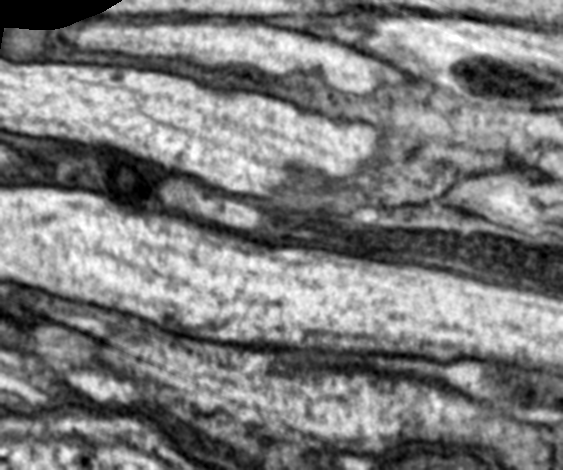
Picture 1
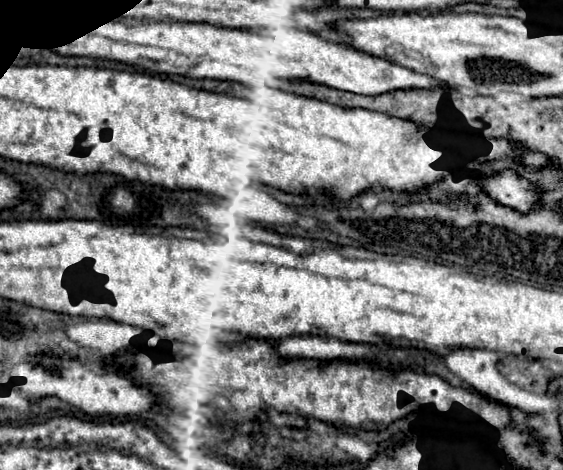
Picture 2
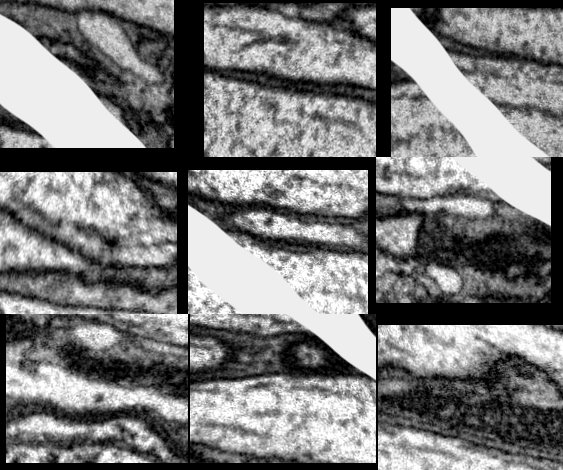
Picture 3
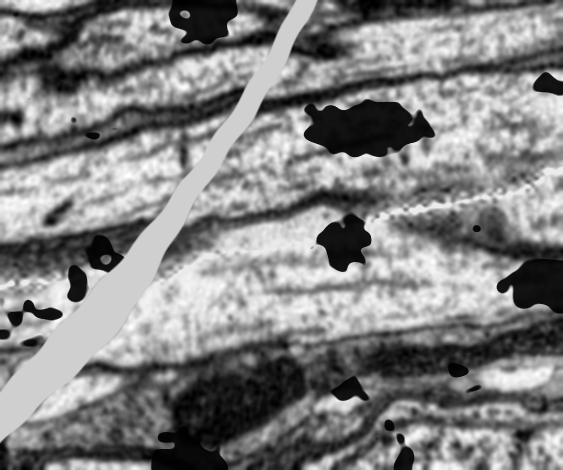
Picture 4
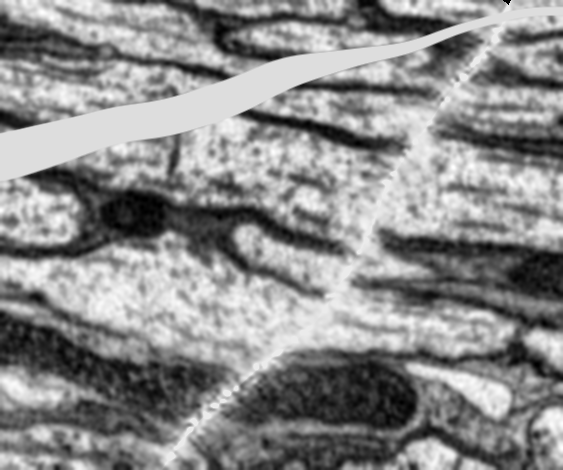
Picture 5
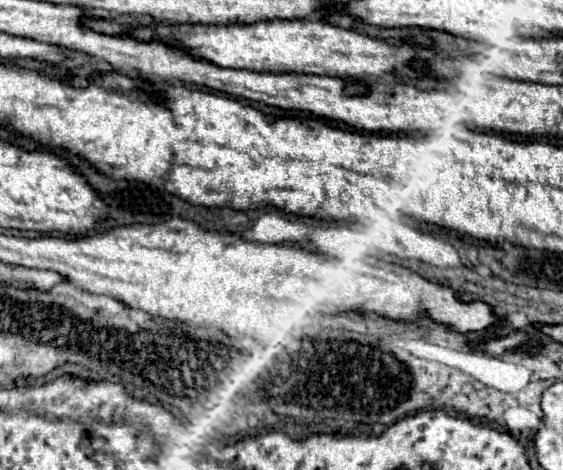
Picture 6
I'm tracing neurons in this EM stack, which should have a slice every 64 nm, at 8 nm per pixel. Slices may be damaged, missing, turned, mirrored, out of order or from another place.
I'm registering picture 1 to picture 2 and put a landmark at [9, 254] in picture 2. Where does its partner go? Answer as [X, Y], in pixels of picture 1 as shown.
[24, 227]

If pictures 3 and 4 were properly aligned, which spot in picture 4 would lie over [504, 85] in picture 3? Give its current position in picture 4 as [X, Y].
[483, 97]

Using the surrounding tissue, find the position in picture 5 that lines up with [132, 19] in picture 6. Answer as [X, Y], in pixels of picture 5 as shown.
[142, 10]

